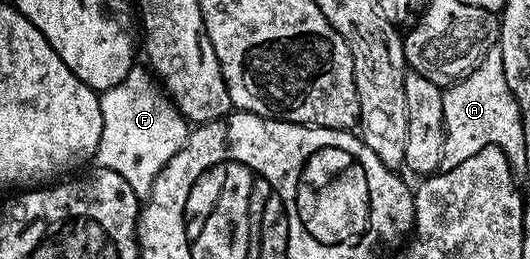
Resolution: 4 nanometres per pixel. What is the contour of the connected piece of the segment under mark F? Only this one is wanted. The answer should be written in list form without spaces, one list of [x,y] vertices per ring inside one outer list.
[[[133,66],[126,78],[118,82],[118,86],[99,93],[102,138],[94,157],[99,167],[114,170],[114,174],[122,174],[122,178],[130,182],[130,190],[134,190],[134,194],[141,198],[147,197],[156,175],[163,170],[166,162],[170,162],[170,158],[174,158],[174,154],[178,154],[178,150],[188,143],[190,131],[189,121],[169,104],[153,73],[147,67],[144,68]]]

